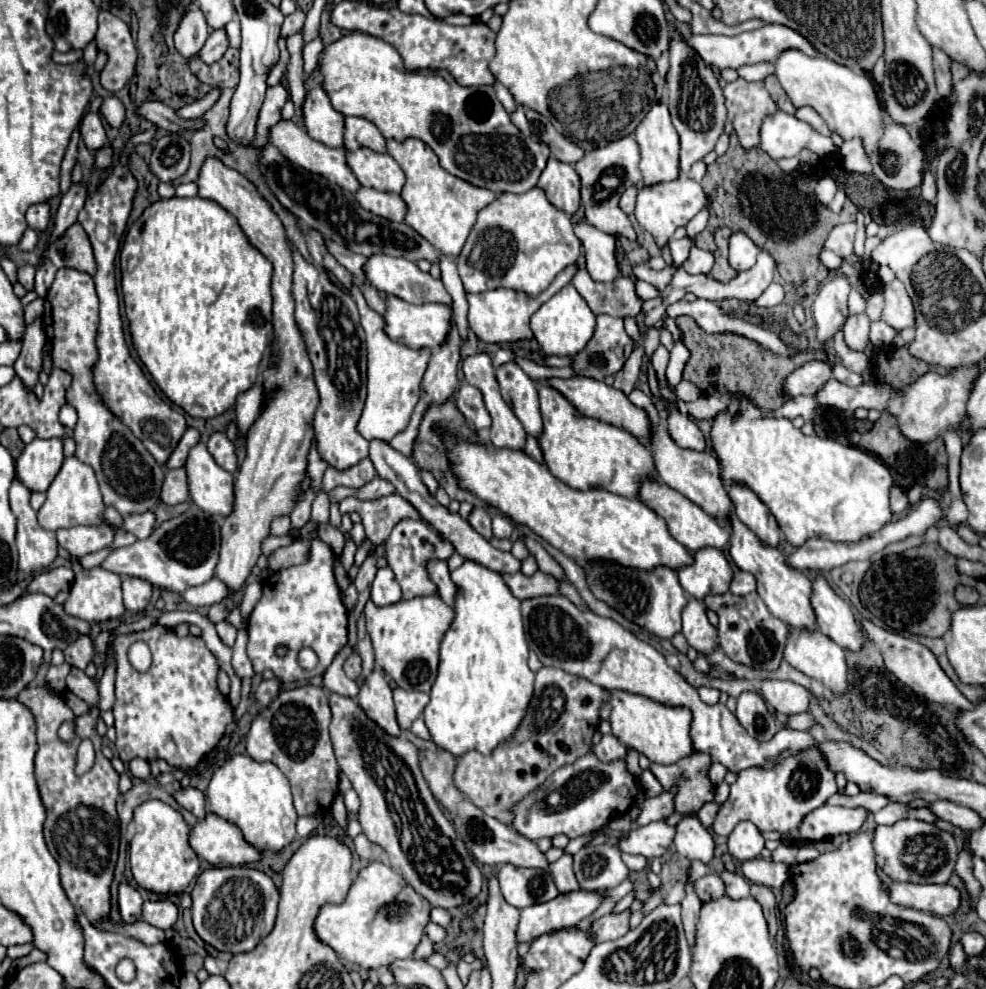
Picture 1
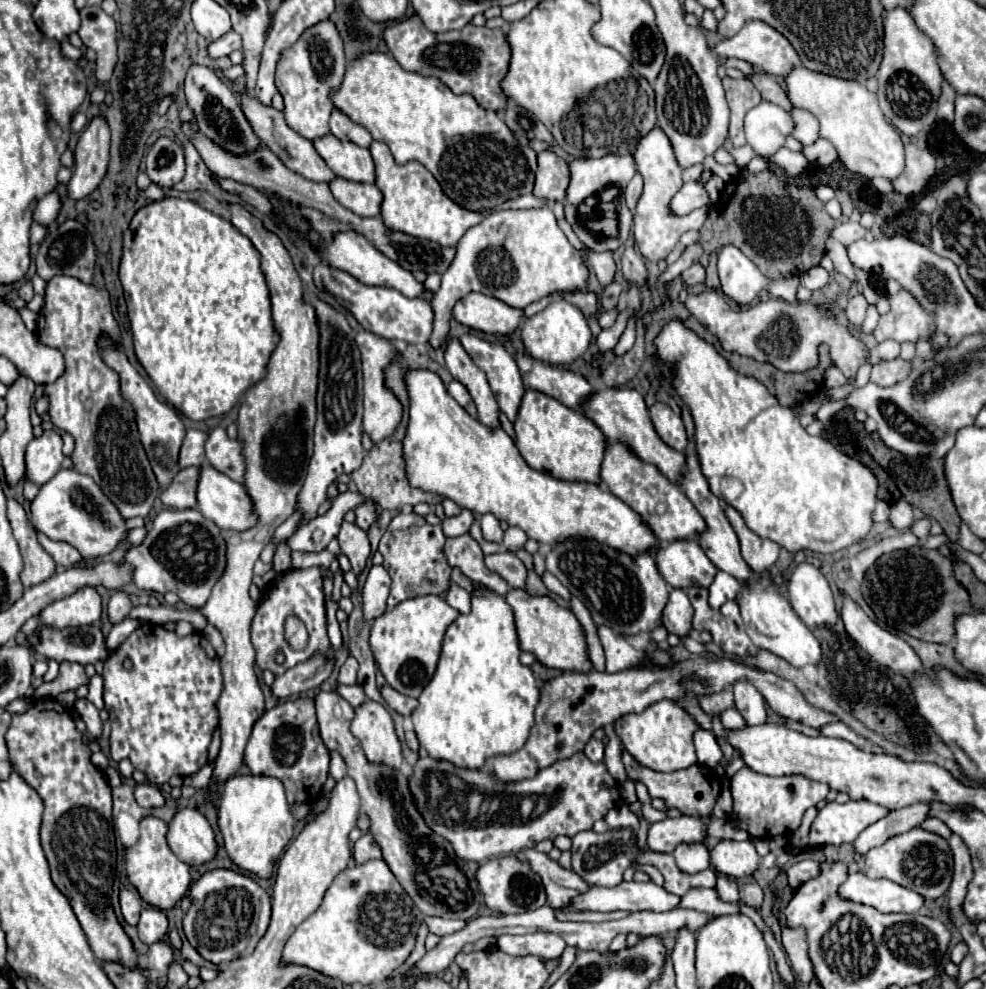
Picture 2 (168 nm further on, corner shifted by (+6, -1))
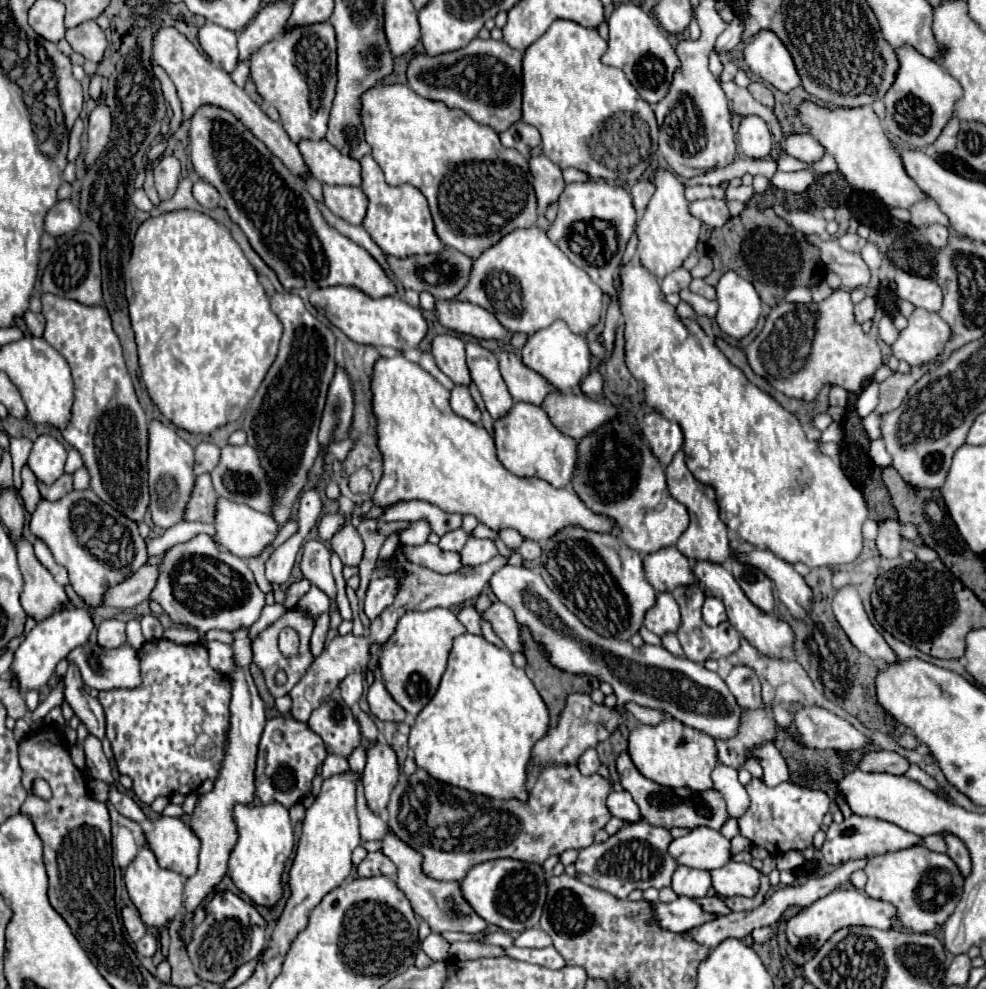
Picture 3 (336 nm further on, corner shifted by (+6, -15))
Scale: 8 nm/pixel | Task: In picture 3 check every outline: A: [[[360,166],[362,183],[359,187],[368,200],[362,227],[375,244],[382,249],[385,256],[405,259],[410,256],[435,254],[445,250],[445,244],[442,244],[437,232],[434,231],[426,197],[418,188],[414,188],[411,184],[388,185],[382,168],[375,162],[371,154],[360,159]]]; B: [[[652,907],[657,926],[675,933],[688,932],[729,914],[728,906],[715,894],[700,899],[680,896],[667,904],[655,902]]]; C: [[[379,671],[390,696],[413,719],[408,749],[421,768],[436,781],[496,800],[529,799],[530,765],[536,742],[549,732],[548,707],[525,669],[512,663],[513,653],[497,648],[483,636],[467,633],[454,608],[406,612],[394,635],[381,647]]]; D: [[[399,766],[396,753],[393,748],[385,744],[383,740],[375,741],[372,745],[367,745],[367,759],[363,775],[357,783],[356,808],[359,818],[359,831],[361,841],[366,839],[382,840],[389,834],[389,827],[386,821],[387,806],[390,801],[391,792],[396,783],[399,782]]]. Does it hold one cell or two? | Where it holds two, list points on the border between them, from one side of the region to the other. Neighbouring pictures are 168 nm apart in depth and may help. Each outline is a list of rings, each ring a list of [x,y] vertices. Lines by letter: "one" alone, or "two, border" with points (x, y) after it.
A: one
B: two, border (697, 899), (704, 910), (718, 915)
C: two, border (466, 633), (458, 635), (452, 641), (446, 667), (435, 692), (412, 718)
D: two, border (360, 780), (367, 807), (383, 817)

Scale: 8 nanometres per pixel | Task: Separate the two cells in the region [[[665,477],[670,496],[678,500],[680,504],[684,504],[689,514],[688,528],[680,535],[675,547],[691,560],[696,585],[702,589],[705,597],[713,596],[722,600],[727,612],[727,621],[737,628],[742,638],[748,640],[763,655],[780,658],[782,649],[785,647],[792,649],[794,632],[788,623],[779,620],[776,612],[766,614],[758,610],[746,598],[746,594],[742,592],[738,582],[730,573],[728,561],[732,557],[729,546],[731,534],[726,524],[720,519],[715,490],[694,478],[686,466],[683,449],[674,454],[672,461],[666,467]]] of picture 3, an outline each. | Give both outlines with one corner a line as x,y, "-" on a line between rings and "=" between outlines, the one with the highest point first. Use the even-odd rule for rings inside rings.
683,449
674,454
672,461
666,467
665,477
670,496
686,506
690,518
688,528
680,535
675,547
687,556
691,562
709,560
709,562
717,562
717,564
728,564
732,557
729,546
731,534
726,524
720,519
715,490
694,478
690,469
686,466
=
697,560
692,562
692,572
694,573
695,583
702,589
703,595
705,597
713,596
718,598
718,600
722,600
727,612
727,621
730,621
740,632
741,637
748,640
760,653
772,658
780,658
782,649
785,647
792,649
794,632
789,624
779,620
776,612
766,614
762,610
758,610
738,586
738,582
730,573
728,564

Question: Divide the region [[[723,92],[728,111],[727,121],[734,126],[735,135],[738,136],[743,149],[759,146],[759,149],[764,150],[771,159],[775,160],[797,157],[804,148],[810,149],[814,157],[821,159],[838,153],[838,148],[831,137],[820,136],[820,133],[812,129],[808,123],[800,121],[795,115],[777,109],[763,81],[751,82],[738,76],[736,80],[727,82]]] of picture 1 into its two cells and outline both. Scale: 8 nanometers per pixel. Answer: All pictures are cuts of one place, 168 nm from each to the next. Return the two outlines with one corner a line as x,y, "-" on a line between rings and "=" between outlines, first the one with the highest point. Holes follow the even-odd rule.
740,76
723,88
727,121
734,126
735,135
743,149
759,146
760,126
765,115
777,111
777,105
763,81
746,81
=
777,109
763,117
759,149
768,153
771,159
797,157
804,148
810,149
814,157
821,159
838,153
831,137
820,136
820,133
795,115

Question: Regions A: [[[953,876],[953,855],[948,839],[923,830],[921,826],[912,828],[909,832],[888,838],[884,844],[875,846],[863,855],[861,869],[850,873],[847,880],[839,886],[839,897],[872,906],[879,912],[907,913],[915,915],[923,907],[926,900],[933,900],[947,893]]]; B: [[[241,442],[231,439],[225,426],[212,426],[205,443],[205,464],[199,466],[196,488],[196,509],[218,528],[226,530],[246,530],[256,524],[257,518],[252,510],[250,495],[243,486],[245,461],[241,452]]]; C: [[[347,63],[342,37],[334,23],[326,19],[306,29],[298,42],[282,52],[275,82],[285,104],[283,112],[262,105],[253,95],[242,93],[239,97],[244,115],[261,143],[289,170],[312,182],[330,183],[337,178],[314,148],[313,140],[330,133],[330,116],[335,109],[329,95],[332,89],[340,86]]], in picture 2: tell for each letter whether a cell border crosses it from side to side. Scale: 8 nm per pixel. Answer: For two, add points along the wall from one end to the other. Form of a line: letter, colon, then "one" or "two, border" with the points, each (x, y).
A: two, border (860, 869), (869, 877), (895, 881), (919, 893), (926, 899)
B: two, border (206, 462), (209, 462), (232, 479), (242, 483)
C: two, border (283, 112), (285, 121), (296, 132), (312, 141)

